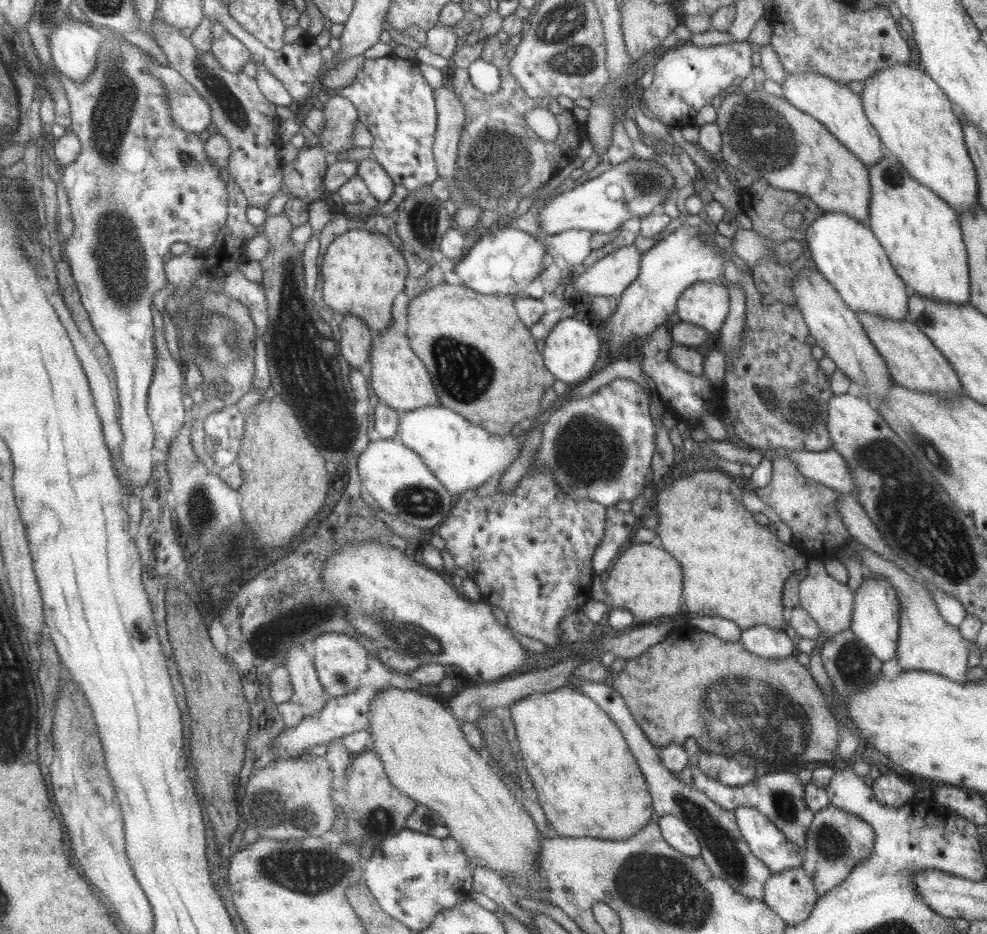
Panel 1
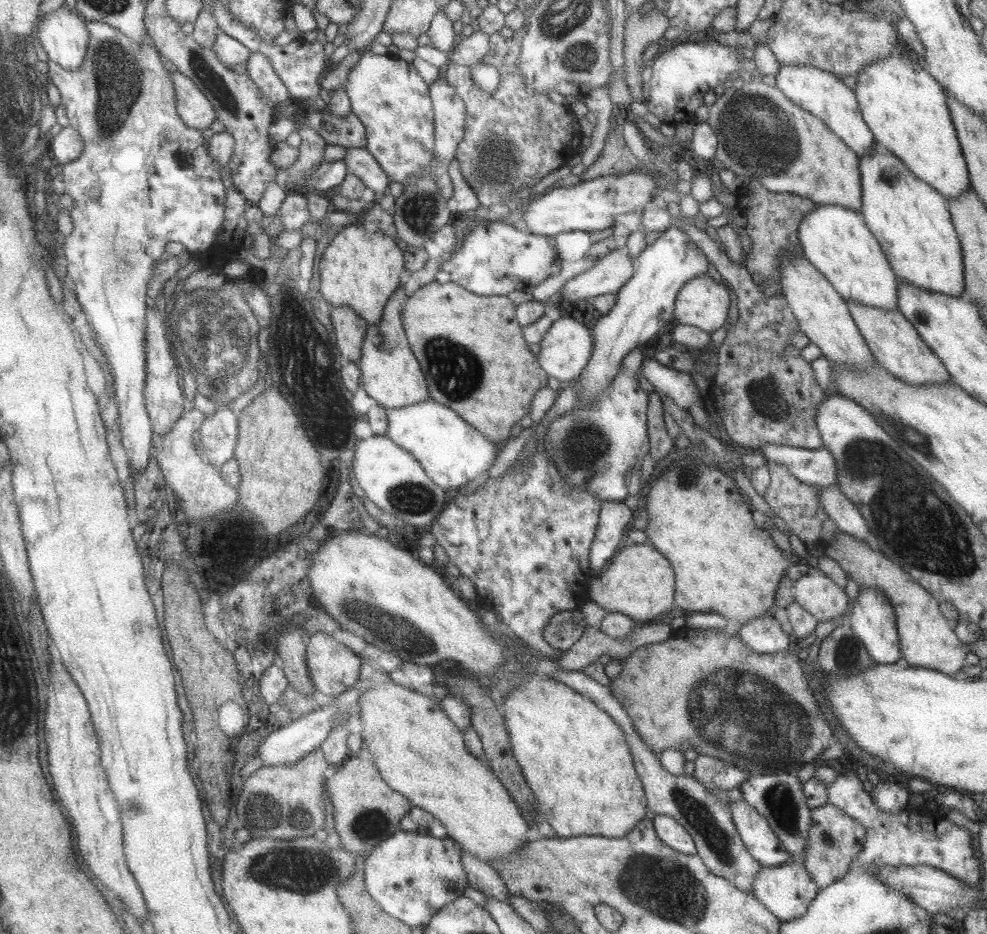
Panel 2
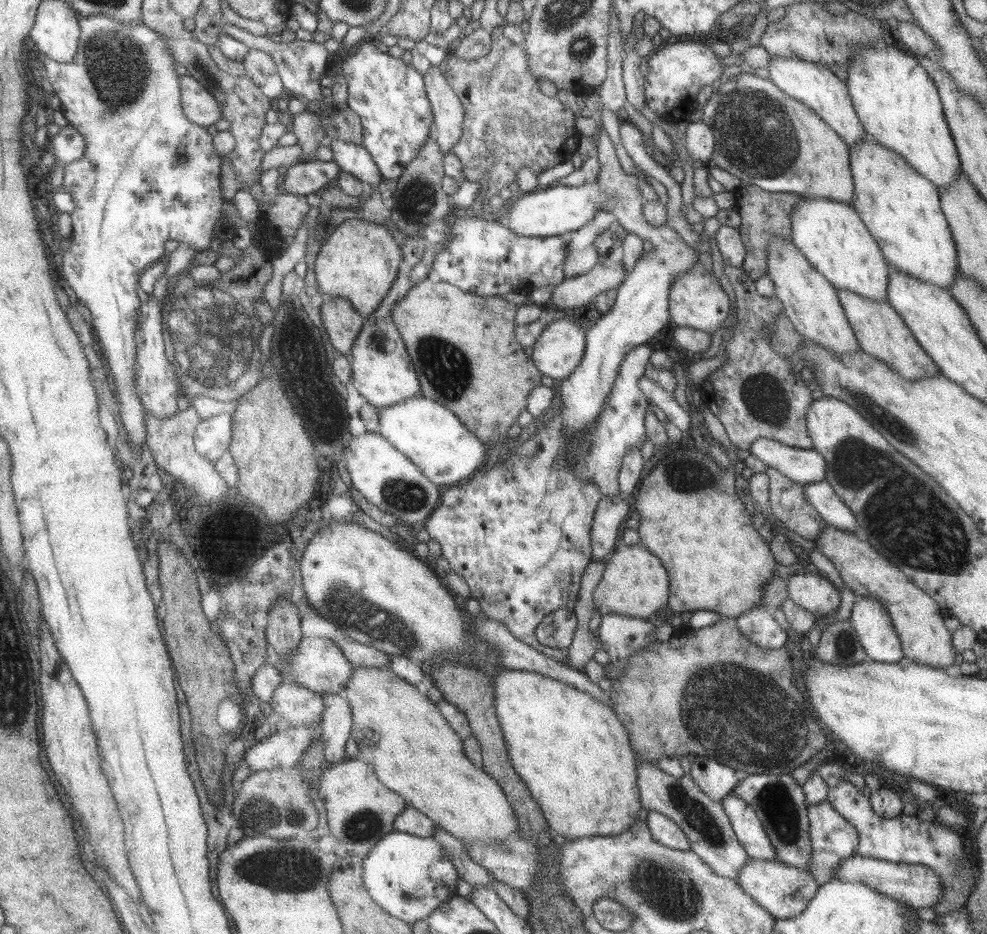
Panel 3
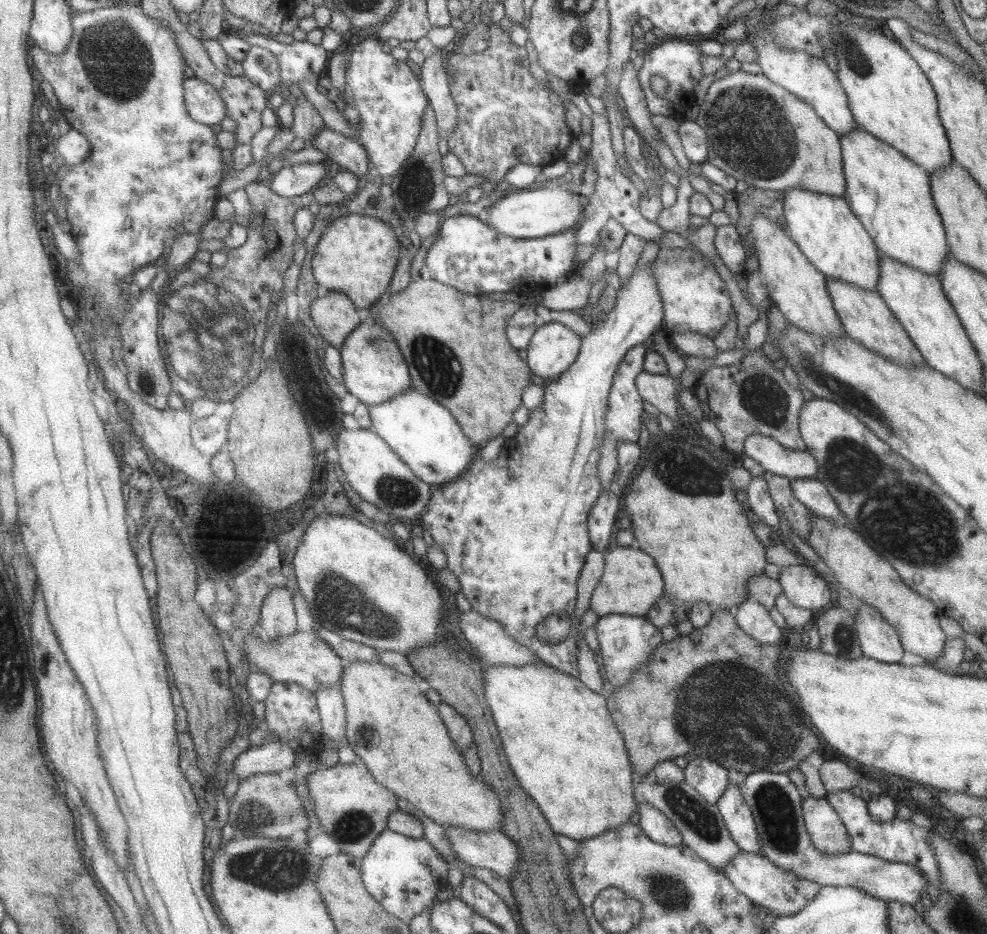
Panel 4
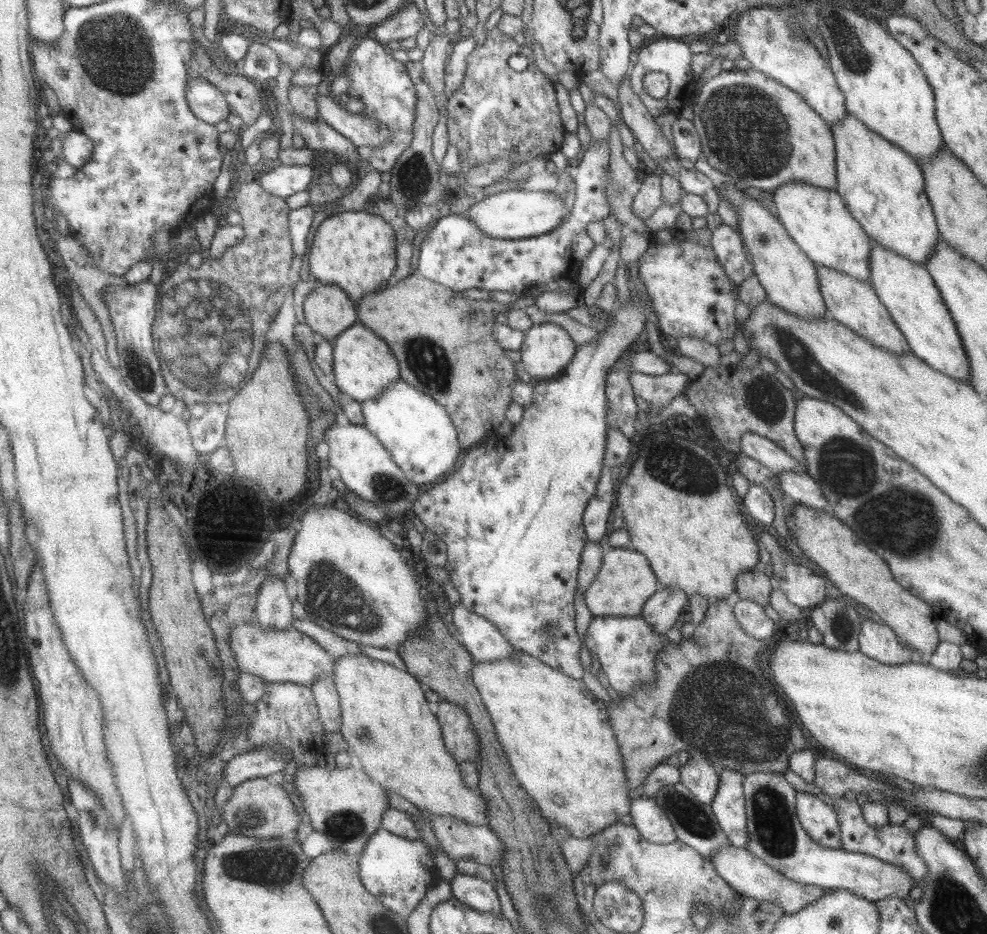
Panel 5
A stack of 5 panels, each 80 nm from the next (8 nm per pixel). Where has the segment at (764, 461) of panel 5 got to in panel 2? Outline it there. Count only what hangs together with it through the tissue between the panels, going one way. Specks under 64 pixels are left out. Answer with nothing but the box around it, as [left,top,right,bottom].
[756,443,837,488]

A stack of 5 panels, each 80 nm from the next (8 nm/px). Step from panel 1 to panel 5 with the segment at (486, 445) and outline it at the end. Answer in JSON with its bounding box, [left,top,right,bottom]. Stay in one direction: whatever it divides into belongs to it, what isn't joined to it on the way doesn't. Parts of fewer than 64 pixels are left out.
[362,379,464,486]

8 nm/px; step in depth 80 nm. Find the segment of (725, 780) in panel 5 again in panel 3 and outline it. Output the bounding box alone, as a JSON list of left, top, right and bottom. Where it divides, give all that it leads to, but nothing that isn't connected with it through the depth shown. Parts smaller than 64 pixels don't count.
[720,790,776,860]

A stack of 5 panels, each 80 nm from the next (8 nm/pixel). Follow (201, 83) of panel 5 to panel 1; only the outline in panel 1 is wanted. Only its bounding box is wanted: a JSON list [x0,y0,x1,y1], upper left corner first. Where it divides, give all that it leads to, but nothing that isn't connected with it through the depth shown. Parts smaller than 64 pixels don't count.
[152,58,213,132]

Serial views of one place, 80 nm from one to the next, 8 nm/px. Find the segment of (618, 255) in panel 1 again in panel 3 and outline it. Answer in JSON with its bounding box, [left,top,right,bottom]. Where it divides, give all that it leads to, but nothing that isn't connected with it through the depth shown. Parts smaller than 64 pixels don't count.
[548,258,626,308]

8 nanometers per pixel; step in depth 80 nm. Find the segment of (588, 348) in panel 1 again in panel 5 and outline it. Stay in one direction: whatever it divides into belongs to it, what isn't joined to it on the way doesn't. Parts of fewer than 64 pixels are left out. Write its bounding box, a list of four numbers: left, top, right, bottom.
[518,323,576,380]

